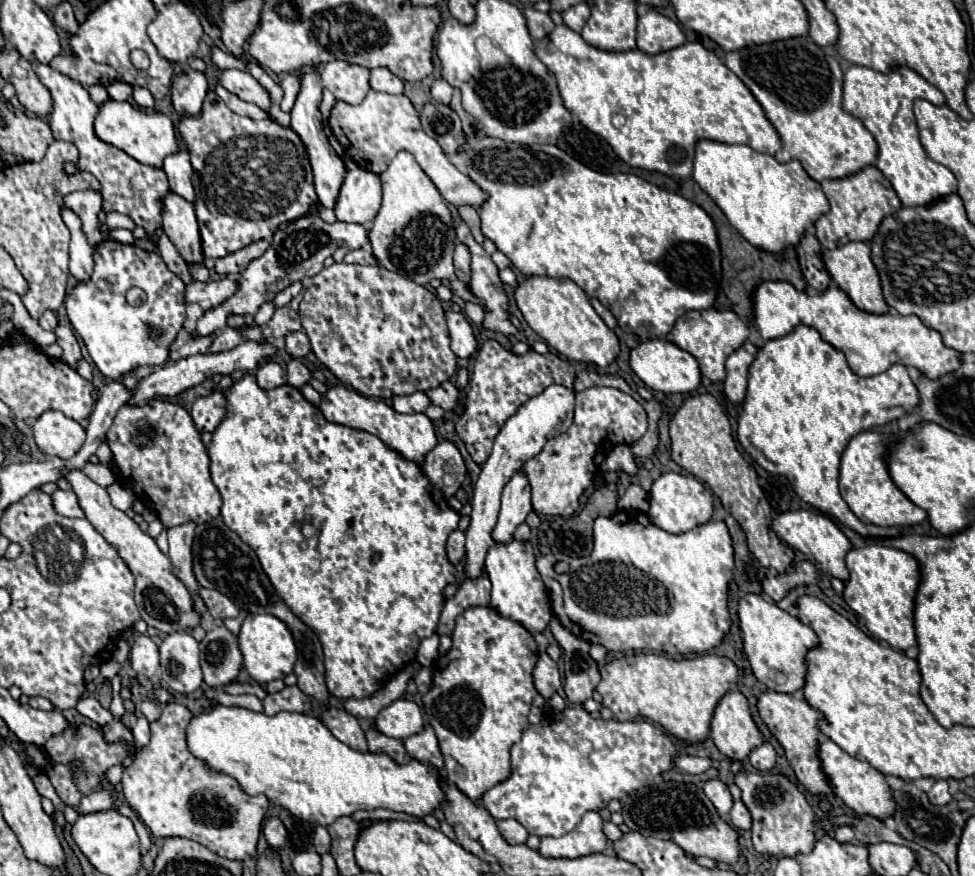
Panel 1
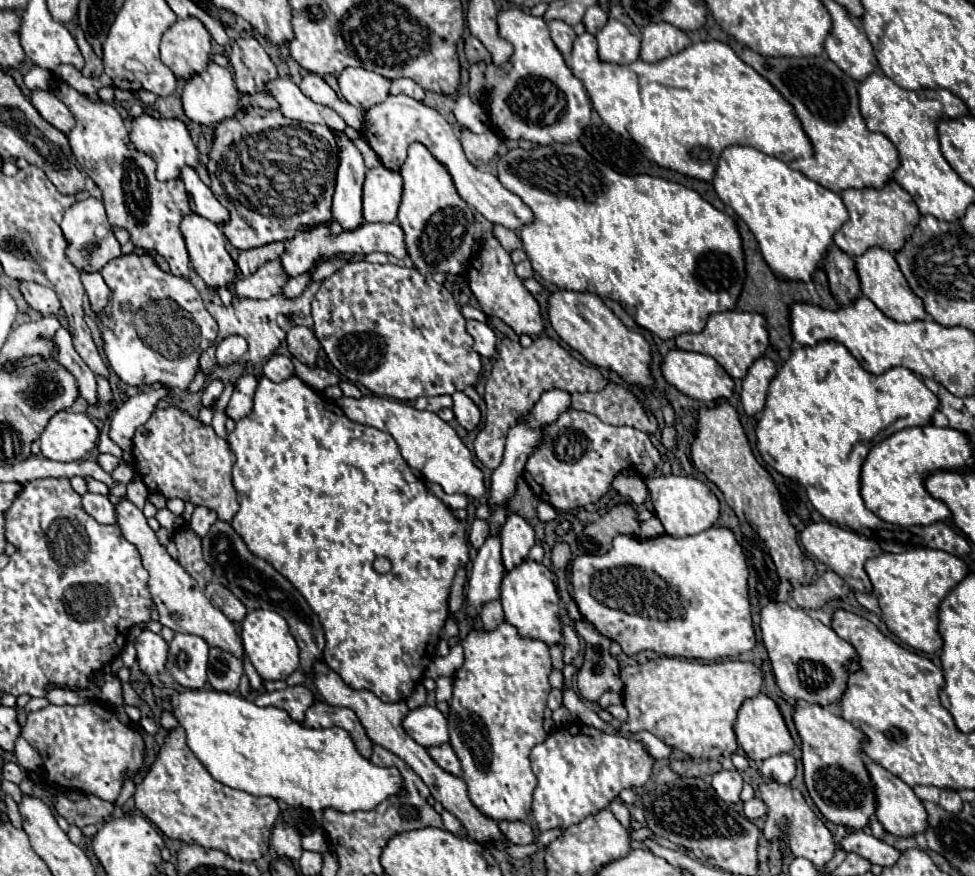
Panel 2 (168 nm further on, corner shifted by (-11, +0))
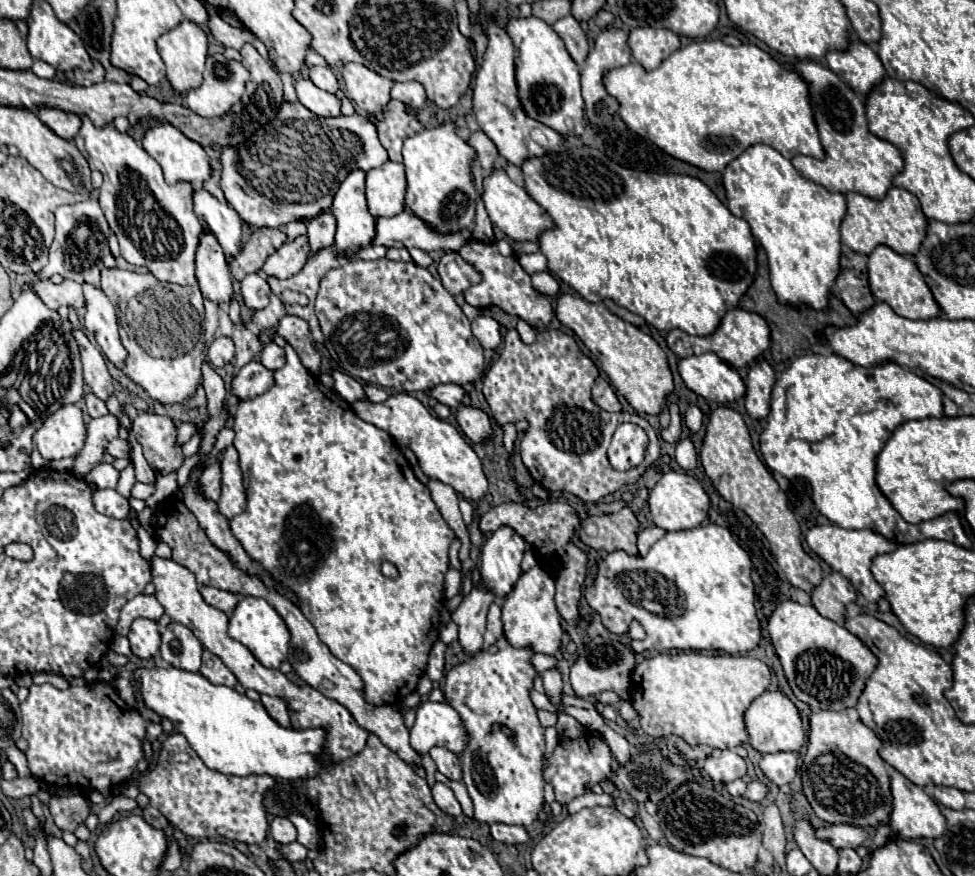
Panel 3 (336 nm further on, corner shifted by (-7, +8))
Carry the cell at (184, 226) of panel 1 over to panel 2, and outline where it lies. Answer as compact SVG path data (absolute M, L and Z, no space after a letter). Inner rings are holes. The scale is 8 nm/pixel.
M189 214L181 222L181 232L183 232L185 242L187 242L191 264L207 288L219 290L219 288L227 288L229 284L235 282L235 268L237 266L227 252L227 240L225 240L219 226L213 226L213 222L209 222L207 218L201 218L197 214Z

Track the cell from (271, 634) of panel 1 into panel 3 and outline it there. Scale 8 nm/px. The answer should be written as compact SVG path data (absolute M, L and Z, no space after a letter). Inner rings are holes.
M245 596L239 600L231 620L229 620L229 636L243 646L249 648L249 652L265 666L265 668L279 668L279 664L287 658L289 654L289 630L283 622L283 618L265 602L265 598L255 598L255 596Z

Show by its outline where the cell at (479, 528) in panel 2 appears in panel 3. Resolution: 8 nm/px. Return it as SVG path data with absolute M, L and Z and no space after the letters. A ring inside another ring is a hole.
M545 502L543 506L539 506L535 510L531 510L523 504L501 504L501 506L491 508L489 512L485 512L479 518L479 530L483 534L485 534L485 530L497 530L499 526L511 526L519 536L523 536L529 544L533 544L535 552L539 554L539 562L543 562L547 568L551 568L555 572L557 610L569 624L575 624L577 622L577 604L581 598L585 566L587 566L585 552L581 552L577 546L573 546L569 542L579 526L577 512L569 504L563 504L563 502Z

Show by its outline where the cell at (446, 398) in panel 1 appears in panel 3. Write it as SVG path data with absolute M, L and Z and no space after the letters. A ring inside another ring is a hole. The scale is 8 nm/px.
M461 404L459 406L457 424L461 426L461 430L465 432L465 436L471 442L479 442L485 436L489 436L489 432L491 432L489 416L481 408L475 408L471 404Z

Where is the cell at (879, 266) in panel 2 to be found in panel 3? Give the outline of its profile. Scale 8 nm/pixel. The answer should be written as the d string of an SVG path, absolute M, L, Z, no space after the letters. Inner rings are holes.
M877 246L869 254L867 274L869 274L869 288L875 296L875 300L889 304L899 316L921 320L921 318L935 318L941 314L937 302L933 300L931 290L927 288L921 272L915 266L913 258L901 256L895 250L891 250L889 246Z

